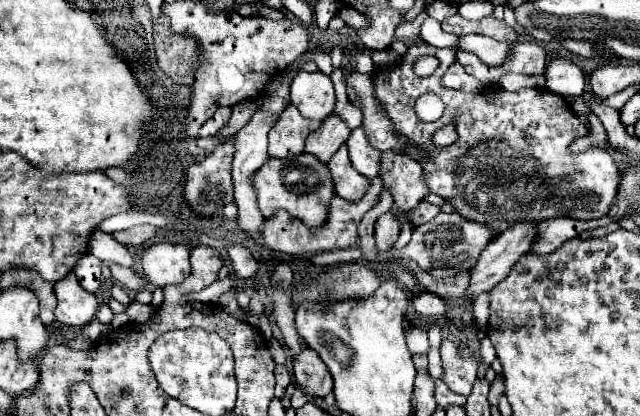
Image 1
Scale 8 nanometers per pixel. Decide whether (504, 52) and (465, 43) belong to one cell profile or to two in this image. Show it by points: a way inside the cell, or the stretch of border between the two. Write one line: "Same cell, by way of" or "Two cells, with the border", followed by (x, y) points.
Same cell, by way of (485, 51)

